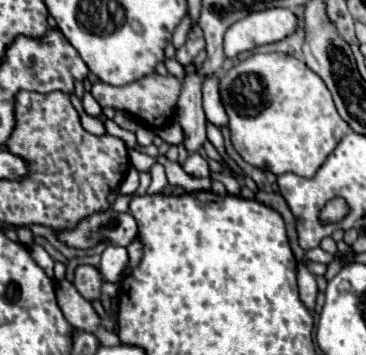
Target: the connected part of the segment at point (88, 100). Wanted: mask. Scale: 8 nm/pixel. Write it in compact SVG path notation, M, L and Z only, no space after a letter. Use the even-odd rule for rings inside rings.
M86 91L84 93L84 97L82 97L82 107L84 107L84 111L88 113L88 115L92 115L92 117L98 117L100 115L100 105L96 103L96 99Z

